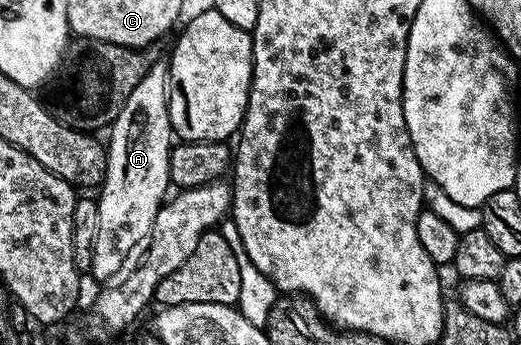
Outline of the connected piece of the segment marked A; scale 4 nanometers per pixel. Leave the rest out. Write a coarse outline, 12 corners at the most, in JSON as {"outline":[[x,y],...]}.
{"outline":[[169,65],[107,135],[92,275],[112,281],[171,192]]}

